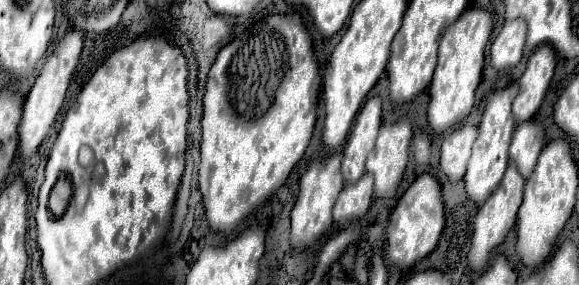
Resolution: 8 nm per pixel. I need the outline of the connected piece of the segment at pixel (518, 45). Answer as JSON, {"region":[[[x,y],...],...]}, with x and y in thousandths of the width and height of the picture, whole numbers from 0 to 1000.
{"region":[[[903,67],[872,74],[869,102],[855,130],[848,158],[848,228],[855,242],[879,242],[889,235],[903,200],[910,95]]]}

